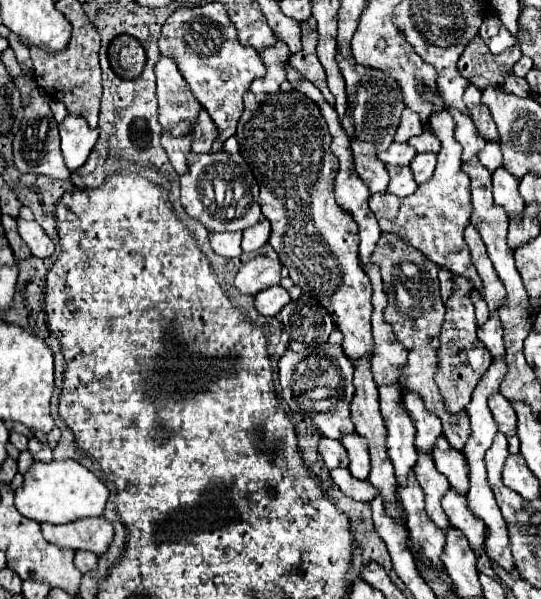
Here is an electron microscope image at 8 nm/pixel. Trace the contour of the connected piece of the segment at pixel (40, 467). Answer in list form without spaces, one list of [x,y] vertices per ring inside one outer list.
[[[36,461],[24,473],[22,487],[16,489],[16,509],[24,517],[36,519],[40,523],[42,521],[70,523],[76,519],[102,515],[108,495],[110,495],[108,487],[78,461],[50,461],[50,463]]]

